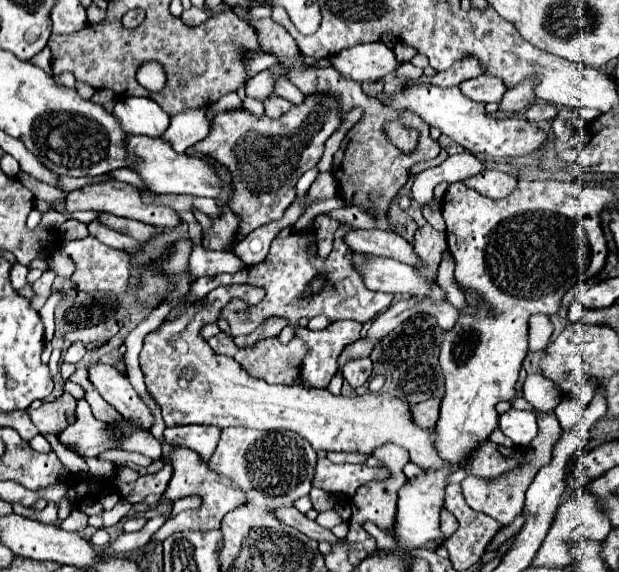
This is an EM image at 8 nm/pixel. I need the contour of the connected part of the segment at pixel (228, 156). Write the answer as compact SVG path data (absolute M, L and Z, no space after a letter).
M327 94L305 96L299 106L291 106L289 112L279 118L269 118L267 114L255 116L245 108L219 112L213 118L211 134L193 148L199 154L225 164L233 174L235 194L229 206L239 216L235 242L241 242L255 228L283 218L285 210L295 200L297 180L317 166L327 138L339 128L339 124L339 102Z

